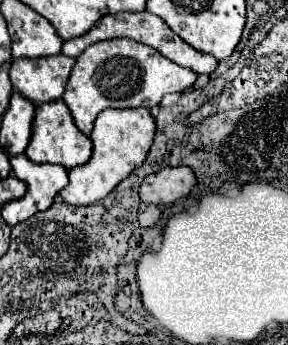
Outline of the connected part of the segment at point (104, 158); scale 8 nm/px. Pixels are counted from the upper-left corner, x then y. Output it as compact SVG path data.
M130 108L130 110L104 110L94 122L90 140L94 144L92 156L86 164L68 170L68 186L60 190L64 202L80 206L94 204L102 200L116 184L120 184L132 170L140 168L146 160L146 154L152 146L156 132L154 118L148 108Z

